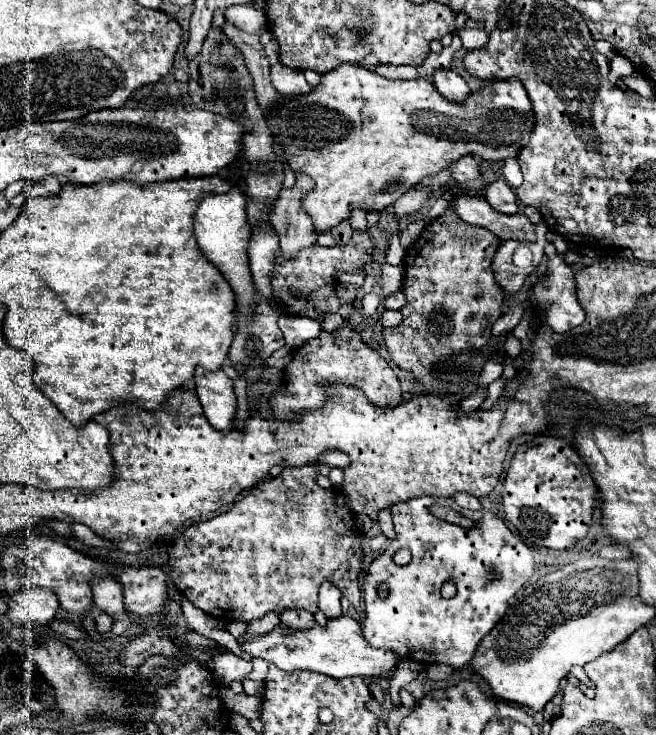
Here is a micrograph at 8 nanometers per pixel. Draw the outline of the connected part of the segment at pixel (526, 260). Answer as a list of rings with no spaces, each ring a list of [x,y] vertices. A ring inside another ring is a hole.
[[[542,220],[536,224],[537,241],[534,244],[516,240],[500,242],[492,262],[492,272],[498,286],[502,288],[504,298],[514,296],[524,286],[526,276],[542,262],[548,230],[548,226]]]

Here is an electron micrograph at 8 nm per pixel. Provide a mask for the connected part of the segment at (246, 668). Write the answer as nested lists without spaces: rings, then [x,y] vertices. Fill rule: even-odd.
[[[232,652],[218,654],[212,660],[214,676],[222,684],[242,681],[252,670],[251,662],[242,660]]]

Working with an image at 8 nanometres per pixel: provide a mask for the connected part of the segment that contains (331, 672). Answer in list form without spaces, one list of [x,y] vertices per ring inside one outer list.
[[[342,614],[338,618],[330,618],[326,626],[314,624],[312,628],[300,632],[292,630],[284,624],[276,626],[272,632],[254,636],[248,642],[242,644],[242,650],[248,652],[252,658],[262,658],[266,662],[276,664],[282,670],[310,670],[318,674],[326,674],[332,678],[348,678],[348,676],[386,676],[396,664],[398,656],[390,650],[372,648],[364,638],[360,624],[348,616]]]

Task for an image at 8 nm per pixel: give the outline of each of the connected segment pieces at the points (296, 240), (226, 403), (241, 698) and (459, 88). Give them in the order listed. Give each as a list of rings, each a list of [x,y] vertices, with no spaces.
[[[304,174],[296,176],[296,184],[290,190],[282,190],[276,202],[274,212],[270,214],[270,224],[276,228],[280,238],[280,252],[292,260],[296,252],[302,252],[304,248],[310,248],[310,244],[316,244],[316,232],[312,226],[312,220],[300,210],[300,198],[304,192],[312,190],[312,180]]]
[[[198,366],[194,372],[194,382],[198,400],[212,428],[220,432],[230,432],[234,428],[234,416],[238,410],[232,380],[222,370],[206,372]]]
[[[220,686],[220,696],[222,696],[228,710],[238,712],[246,718],[258,718],[260,716],[260,708],[262,708],[260,698],[254,698],[248,694],[234,694],[228,686]]]
[[[452,70],[434,72],[434,86],[444,98],[454,100],[454,102],[464,102],[470,96],[470,88],[464,82],[464,78]]]

